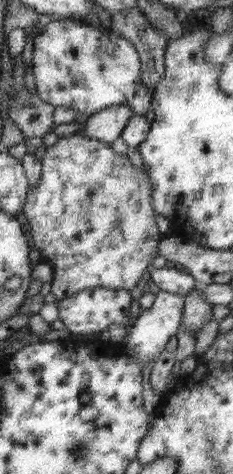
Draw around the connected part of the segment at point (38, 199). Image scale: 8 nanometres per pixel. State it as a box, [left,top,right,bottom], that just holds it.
[21,133,163,301]

